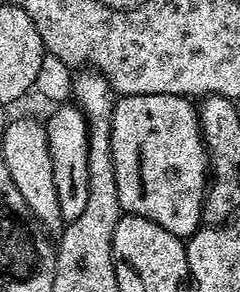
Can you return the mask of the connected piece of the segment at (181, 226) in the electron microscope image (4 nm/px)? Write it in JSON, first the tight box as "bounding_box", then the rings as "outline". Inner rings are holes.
{"bounding_box":[111,95,210,241],"outline":[[[123,95],[114,102],[113,120],[111,121],[111,157],[115,161],[115,185],[119,185],[119,205],[126,215],[147,217],[147,221],[155,221],[155,225],[163,225],[167,233],[175,233],[175,237],[188,241],[197,228],[202,226],[201,206],[207,190],[207,176],[210,174],[209,152],[205,150],[205,142],[201,139],[201,120],[198,108],[192,98],[184,95]]]}

